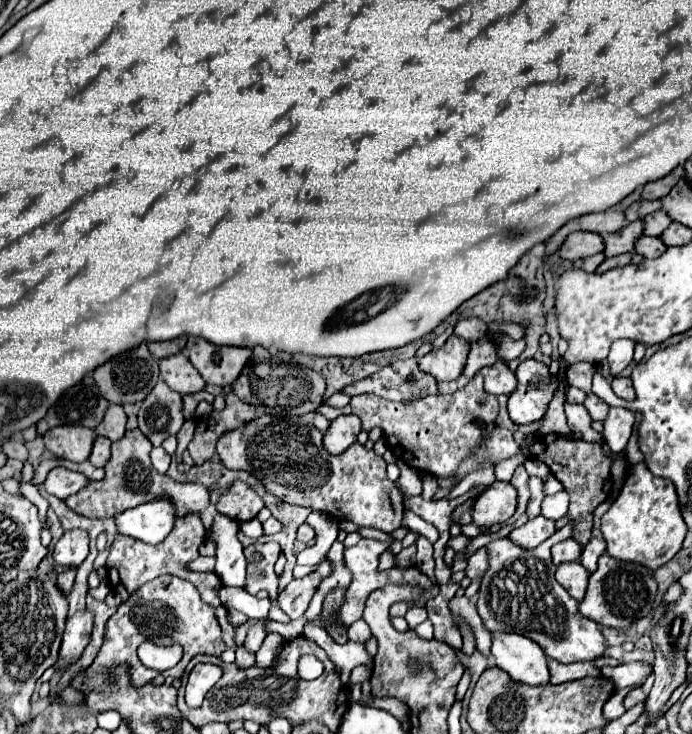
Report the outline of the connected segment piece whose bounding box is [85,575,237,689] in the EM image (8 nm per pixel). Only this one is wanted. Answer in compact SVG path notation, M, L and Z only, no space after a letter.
M159 577L141 589L137 589L125 603L119 605L117 613L107 621L107 633L105 633L105 643L103 649L99 651L97 659L85 673L87 685L93 689L103 689L107 685L107 679L113 671L115 665L127 663L129 665L129 677L135 687L149 683L155 679L159 673L147 669L139 657L137 657L137 647L143 641L153 641L157 645L171 645L171 643L181 643L183 647L183 657L181 661L167 671L168 675L181 679L187 663L197 655L197 653L207 653L207 655L221 655L225 649L235 649L237 645L233 643L235 627L227 621L227 611L223 607L211 607L201 601L197 589L179 577Z

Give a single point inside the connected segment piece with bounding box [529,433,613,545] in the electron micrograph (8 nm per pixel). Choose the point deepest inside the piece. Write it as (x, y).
(582, 469)

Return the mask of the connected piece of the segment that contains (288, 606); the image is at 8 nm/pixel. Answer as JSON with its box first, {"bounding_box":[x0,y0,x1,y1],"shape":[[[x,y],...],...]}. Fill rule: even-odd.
{"bounding_box":[279,561,331,619],"shape":[[[327,561],[317,565],[317,571],[303,577],[293,579],[281,593],[279,593],[279,605],[289,615],[289,619],[297,619],[307,611],[307,605],[317,591],[319,583],[331,573],[331,565]]]}

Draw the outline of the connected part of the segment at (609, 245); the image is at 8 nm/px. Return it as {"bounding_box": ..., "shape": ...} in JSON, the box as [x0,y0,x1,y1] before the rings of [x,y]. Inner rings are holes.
{"bounding_box":[603,221,643,257],"shape":[[[633,221],[627,227],[619,229],[617,233],[609,233],[603,237],[603,253],[605,257],[615,257],[621,253],[629,253],[635,247],[635,239],[639,239],[643,235],[643,223],[641,221]]]}

